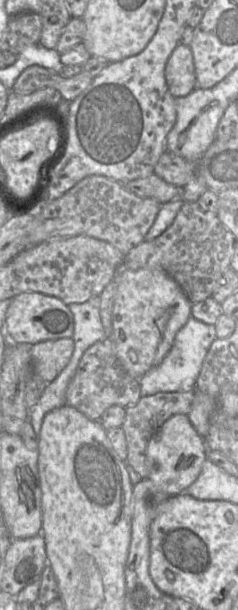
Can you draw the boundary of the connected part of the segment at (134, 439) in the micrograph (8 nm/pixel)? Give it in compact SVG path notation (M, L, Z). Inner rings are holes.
M195 390L187 392L160 392L141 396L139 401L126 407L126 416L122 424L125 433L128 455L126 465L131 466L142 478L148 478L147 445L151 437L163 423L175 414L188 414L194 400Z

